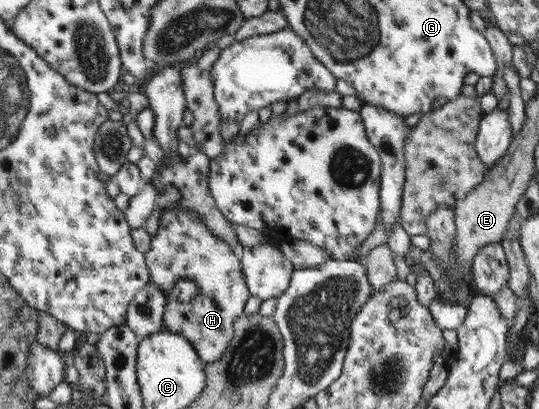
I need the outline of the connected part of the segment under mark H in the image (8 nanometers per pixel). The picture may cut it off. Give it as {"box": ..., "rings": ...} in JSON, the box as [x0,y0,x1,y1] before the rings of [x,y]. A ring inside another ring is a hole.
{"box":[146,208,250,364],"rings":[[[180,208],[163,211],[159,228],[149,242],[146,264],[150,270],[150,283],[170,298],[165,312],[165,329],[187,336],[187,340],[199,348],[199,356],[203,356],[207,364],[217,362],[226,354],[234,338],[234,323],[244,314],[250,297],[239,251],[211,232],[198,214]],[[183,280],[197,286],[193,301],[179,301],[173,294],[174,288]]]}

